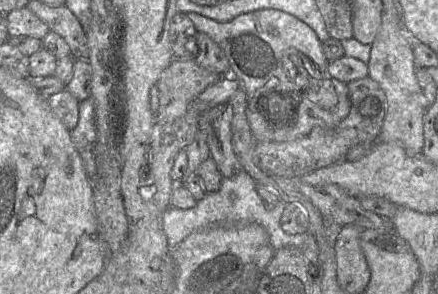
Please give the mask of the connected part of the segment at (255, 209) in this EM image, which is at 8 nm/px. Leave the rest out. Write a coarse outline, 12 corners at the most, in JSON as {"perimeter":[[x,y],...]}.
{"perimeter":[[244,169],[189,209],[169,207],[169,250],[189,234],[257,223],[275,252],[307,233],[281,227],[287,204],[267,208]]}

